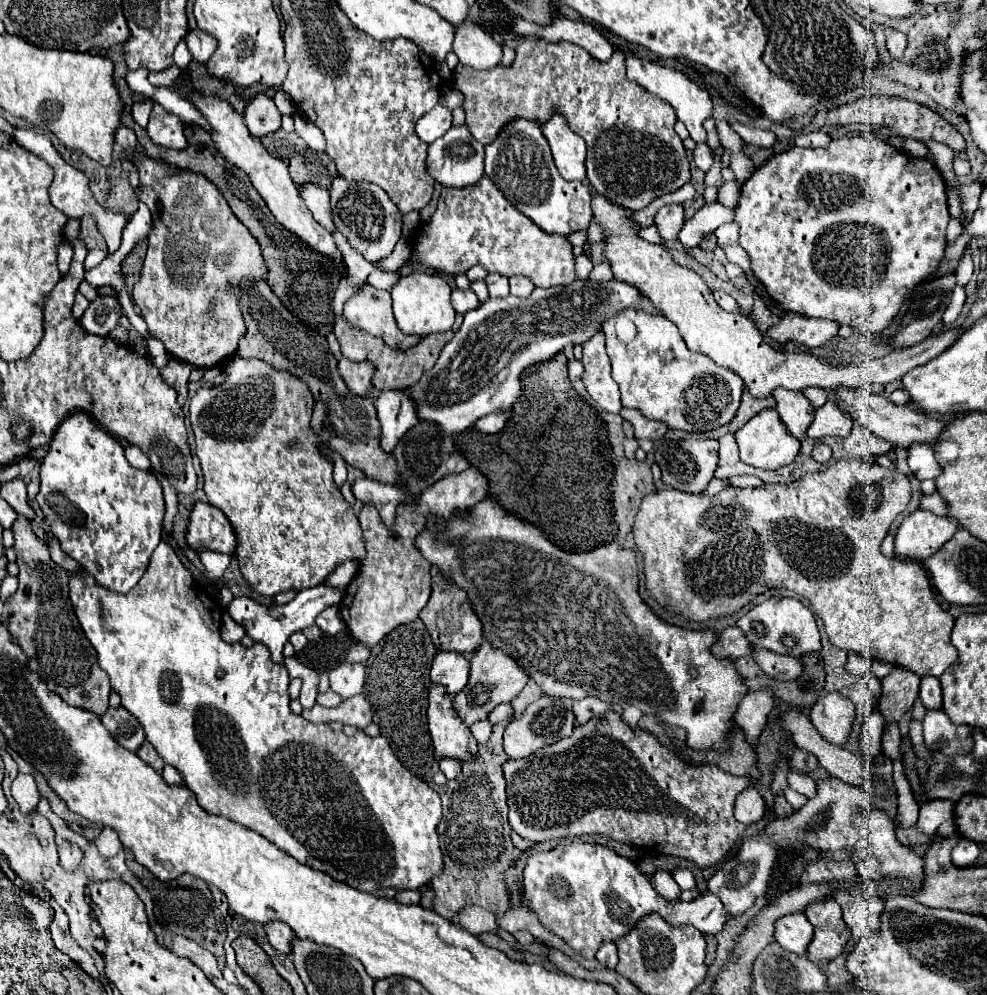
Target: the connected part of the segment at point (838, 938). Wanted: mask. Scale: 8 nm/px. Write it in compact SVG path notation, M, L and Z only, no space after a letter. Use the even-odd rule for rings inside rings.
M834 897L810 903L804 911L814 923L814 937L806 949L806 957L814 963L828 963L844 953L850 929L842 919L842 907ZM818 915L818 919L814 919Z

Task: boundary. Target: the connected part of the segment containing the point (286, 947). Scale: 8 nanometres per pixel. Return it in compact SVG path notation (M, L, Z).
M274 921L272 925L266 927L266 933L268 933L268 941L272 943L272 947L276 947L278 951L282 951L286 955L292 953L292 939L296 937L296 933L288 925Z

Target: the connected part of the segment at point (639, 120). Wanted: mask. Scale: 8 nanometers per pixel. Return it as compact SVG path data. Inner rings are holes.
M528 39L518 45L516 61L510 69L498 65L496 69L476 71L466 65L458 65L454 69L454 87L464 93L466 127L482 145L494 141L496 133L512 117L532 115L538 119L538 123L544 123L552 111L562 113L570 127L586 141L586 147L592 153L592 159L586 159L586 175L590 185L594 185L594 189L612 203L630 211L644 209L660 195L672 193L690 183L690 163L686 159L684 143L674 131L676 113L672 105L650 95L646 89L626 77L626 57L620 51L614 51L608 61L598 61L586 49L568 41L548 43L544 39Z

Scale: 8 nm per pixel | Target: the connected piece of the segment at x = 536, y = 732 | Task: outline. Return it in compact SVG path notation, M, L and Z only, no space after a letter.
M542 695L534 703L530 703L522 715L514 717L504 731L504 751L508 753L508 759L522 759L530 753L536 753L538 749L552 745L564 737L568 737L574 729L574 713L564 705L564 701Z

